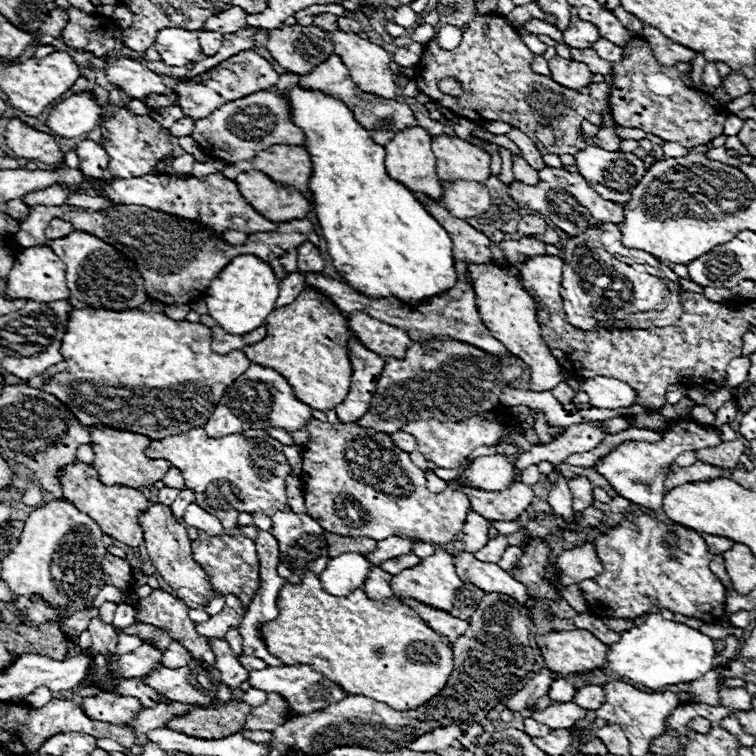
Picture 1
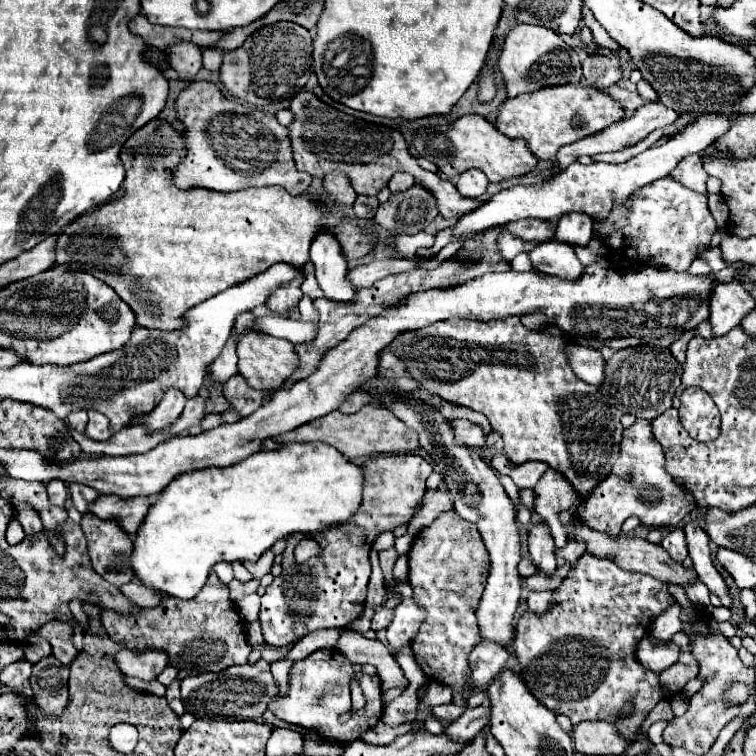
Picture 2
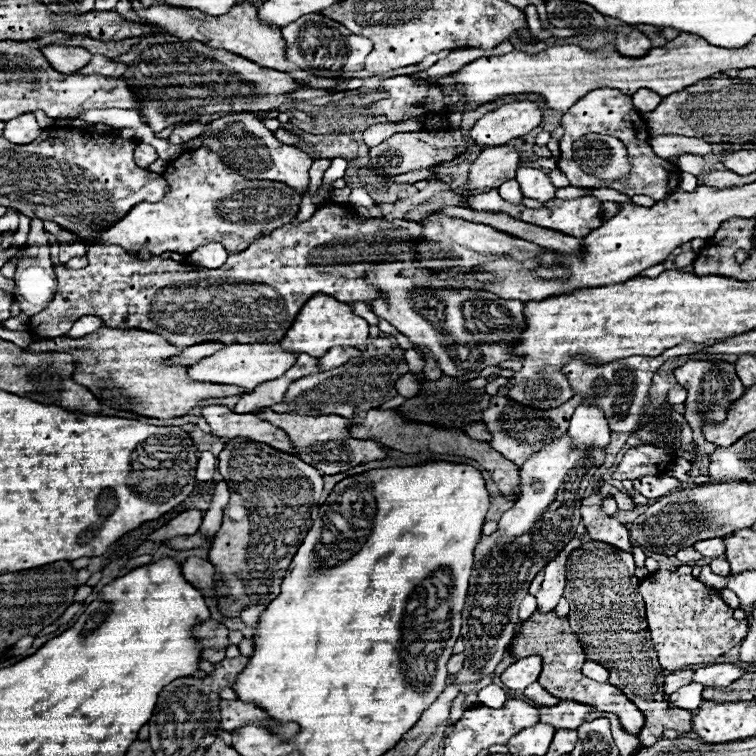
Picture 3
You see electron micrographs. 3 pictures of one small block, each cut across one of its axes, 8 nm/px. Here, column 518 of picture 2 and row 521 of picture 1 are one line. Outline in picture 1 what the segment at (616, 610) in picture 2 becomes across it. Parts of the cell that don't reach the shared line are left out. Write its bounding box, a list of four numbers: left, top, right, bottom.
[578,510,726,624]

